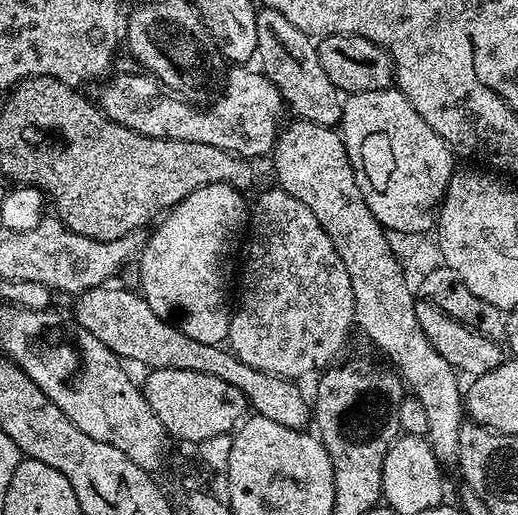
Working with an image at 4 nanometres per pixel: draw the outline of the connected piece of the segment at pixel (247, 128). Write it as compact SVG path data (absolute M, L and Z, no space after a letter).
M246 64L229 67L230 75L225 75L221 83L223 96L218 106L205 113L203 118L189 117L183 109L183 99L175 96L167 87L156 82L153 75L111 73L101 83L96 97L96 105L116 124L132 132L140 132L153 138L184 140L196 144L212 144L212 148L224 148L239 154L247 160L255 160L261 154L269 155L278 140L278 131L283 125L284 103L276 84L257 69L249 70Z

